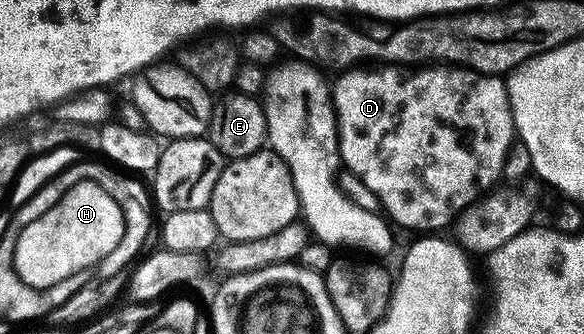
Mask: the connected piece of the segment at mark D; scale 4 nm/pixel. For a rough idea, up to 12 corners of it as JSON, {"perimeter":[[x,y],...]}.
{"perimeter":[[372,65],[331,84],[340,162],[412,233],[497,186],[508,84]]}

